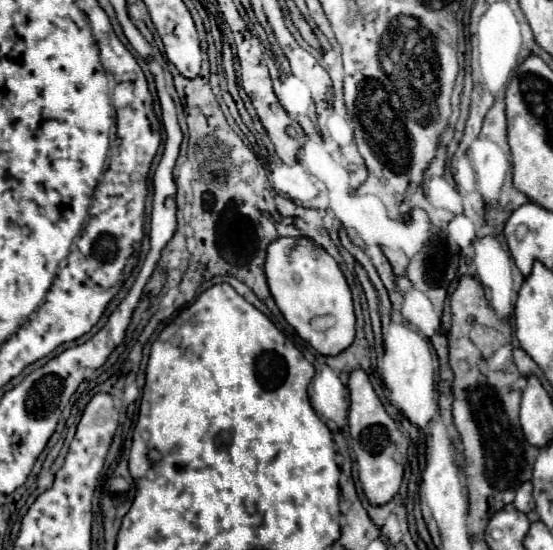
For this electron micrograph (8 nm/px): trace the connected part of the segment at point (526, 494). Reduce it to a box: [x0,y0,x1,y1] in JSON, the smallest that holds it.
[514,482,536,512]

